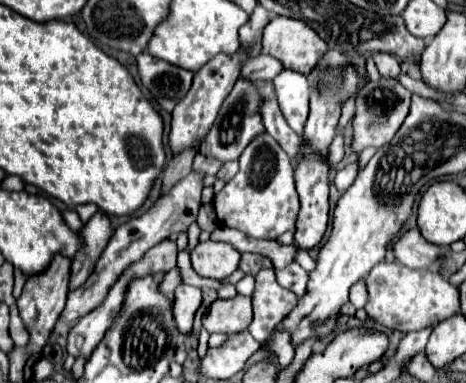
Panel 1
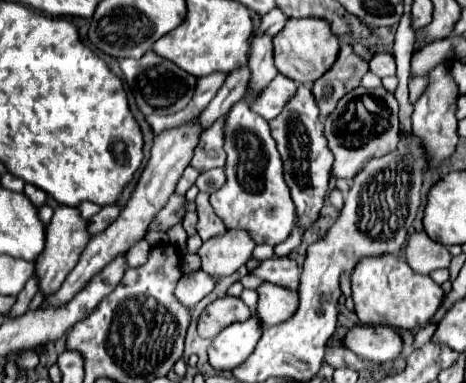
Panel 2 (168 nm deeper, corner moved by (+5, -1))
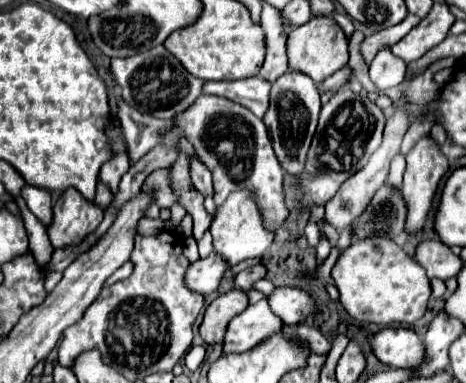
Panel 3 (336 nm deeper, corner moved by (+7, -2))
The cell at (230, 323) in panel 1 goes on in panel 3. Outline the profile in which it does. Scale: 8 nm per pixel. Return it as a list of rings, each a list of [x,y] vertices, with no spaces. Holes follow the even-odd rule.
[[[228,290],[226,294],[218,296],[204,312],[202,324],[200,324],[200,336],[206,344],[222,342],[226,326],[232,316],[240,314],[248,306],[248,296],[244,290]]]

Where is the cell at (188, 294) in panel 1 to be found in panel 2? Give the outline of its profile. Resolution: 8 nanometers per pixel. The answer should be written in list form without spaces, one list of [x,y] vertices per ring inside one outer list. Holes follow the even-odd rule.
[[[198,269],[198,271],[182,275],[182,279],[178,281],[178,287],[176,287],[176,297],[182,305],[192,309],[200,299],[204,299],[208,293],[212,293],[212,289],[214,289],[214,277],[210,277],[210,273],[202,271],[202,269]]]

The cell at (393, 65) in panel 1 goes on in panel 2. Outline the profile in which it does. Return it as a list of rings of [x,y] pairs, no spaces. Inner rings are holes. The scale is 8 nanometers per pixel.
[[[376,53],[370,61],[370,71],[374,75],[378,75],[380,79],[388,77],[388,75],[396,75],[396,61],[392,53]]]

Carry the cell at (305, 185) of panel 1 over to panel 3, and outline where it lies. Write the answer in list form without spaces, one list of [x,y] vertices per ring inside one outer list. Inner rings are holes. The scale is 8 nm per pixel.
[[[284,74],[284,78],[278,78],[274,82],[270,108],[262,120],[268,126],[272,148],[276,152],[280,166],[292,176],[300,176],[304,172],[306,154],[308,154],[316,124],[318,124],[318,114],[320,114],[320,92],[308,76]]]

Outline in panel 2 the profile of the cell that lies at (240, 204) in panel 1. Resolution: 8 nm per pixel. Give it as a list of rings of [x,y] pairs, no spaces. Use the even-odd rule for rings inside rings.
[[[244,101],[234,103],[224,119],[224,151],[226,183],[210,195],[216,215],[226,227],[246,229],[256,243],[274,247],[276,243],[286,241],[296,223],[296,207],[290,199],[290,189],[284,183],[282,161],[270,135],[268,121],[252,113]]]

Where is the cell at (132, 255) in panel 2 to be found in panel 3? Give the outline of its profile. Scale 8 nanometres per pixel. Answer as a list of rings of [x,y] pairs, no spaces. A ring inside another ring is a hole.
[[[126,262],[124,266],[120,266],[108,280],[106,280],[106,286],[108,284],[114,284],[114,282],[118,282],[118,280],[124,280],[124,278],[128,278],[130,274],[132,274],[132,270],[134,270],[134,266],[130,264],[130,262]]]

